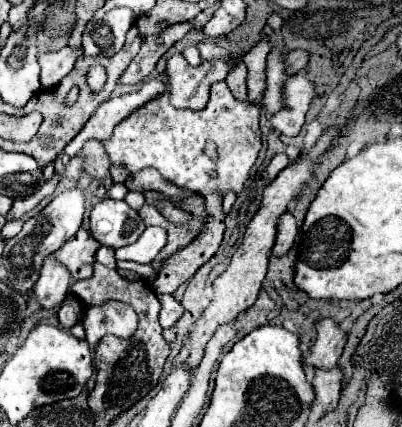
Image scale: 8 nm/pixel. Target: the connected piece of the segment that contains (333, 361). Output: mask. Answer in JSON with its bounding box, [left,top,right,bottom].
[305,318,347,370]

